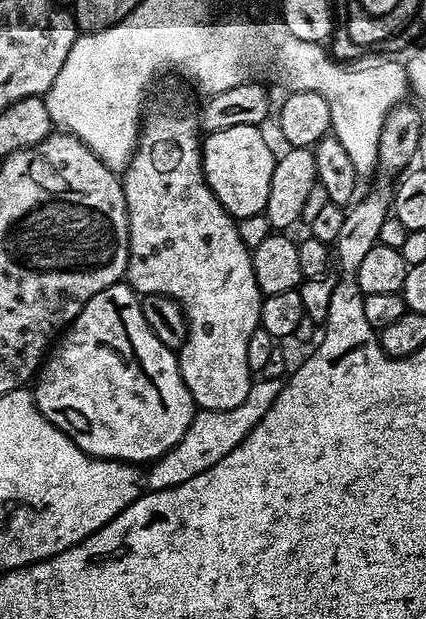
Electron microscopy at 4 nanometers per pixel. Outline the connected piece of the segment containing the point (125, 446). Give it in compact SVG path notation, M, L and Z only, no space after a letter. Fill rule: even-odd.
M126 281L109 285L109 289L101 289L101 293L96 293L95 296L89 297L89 301L85 301L81 313L77 313L77 317L50 348L49 354L34 380L33 394L37 409L41 409L43 416L54 427L61 429L61 433L65 433L85 453L96 455L98 459L119 459L123 463L136 465L150 465L165 453L169 453L169 449L173 449L173 445L177 445L177 441L181 441L181 437L185 437L191 419L197 410L193 397L181 377L178 354L172 348L167 347L161 341L161 337L157 337L157 333L153 333L153 329L149 329L149 321L145 321L143 312L143 300L139 292L131 288L130 283Z

